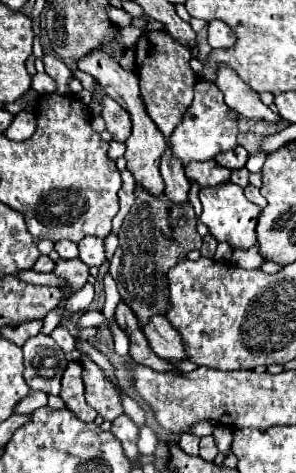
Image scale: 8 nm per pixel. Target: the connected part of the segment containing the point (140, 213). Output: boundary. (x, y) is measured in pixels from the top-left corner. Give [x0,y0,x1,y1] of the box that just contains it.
[109,187,201,325]

